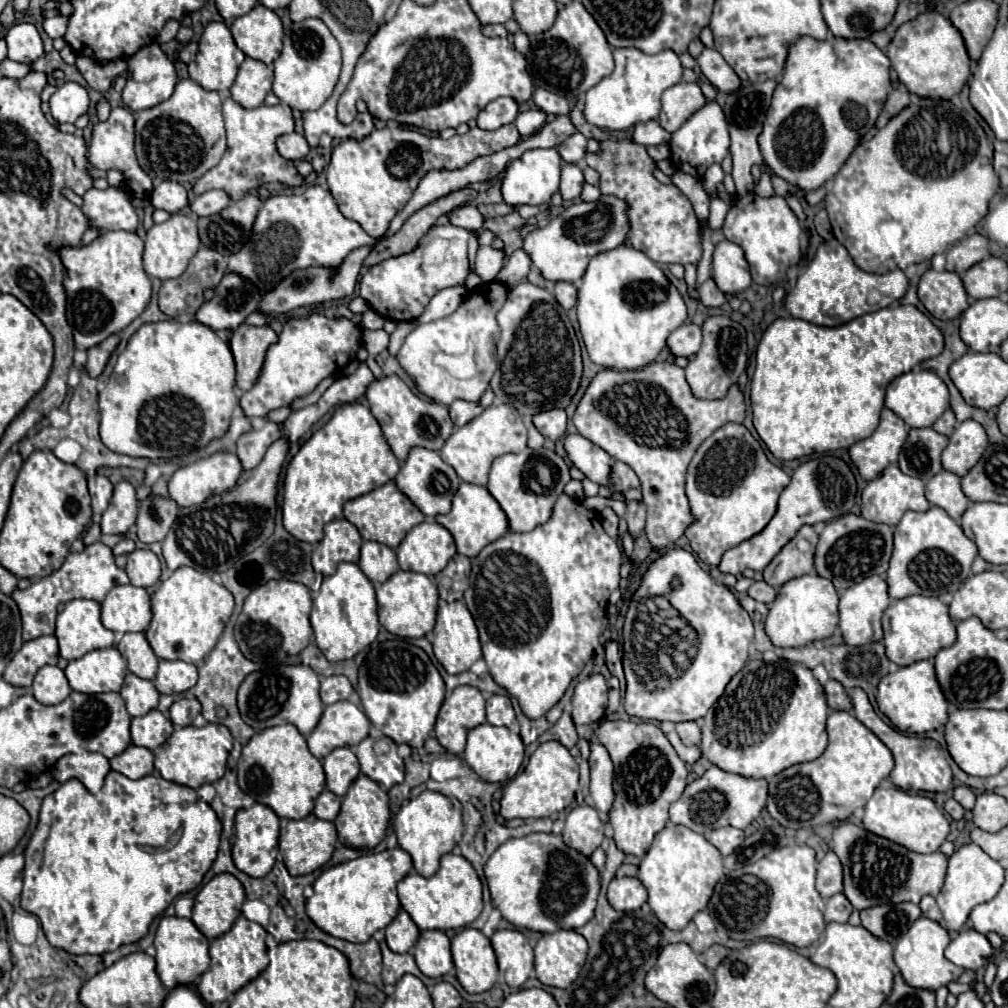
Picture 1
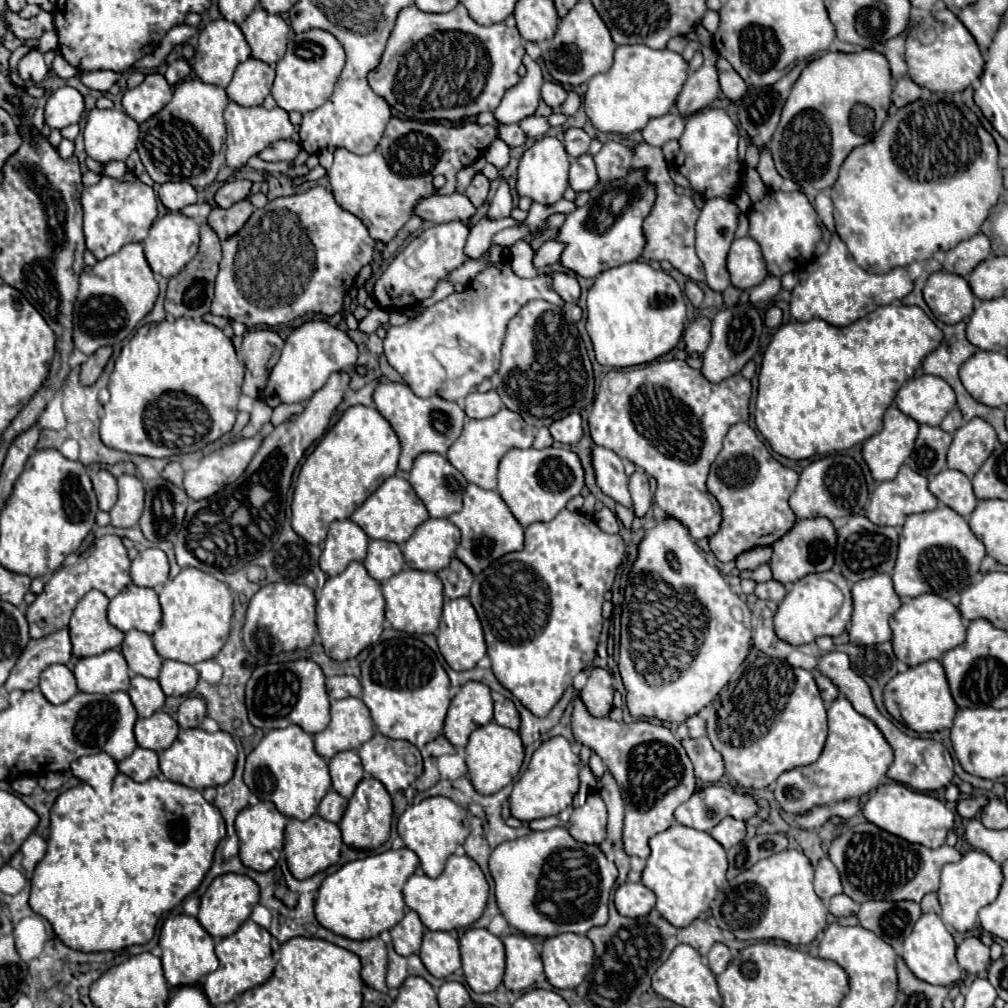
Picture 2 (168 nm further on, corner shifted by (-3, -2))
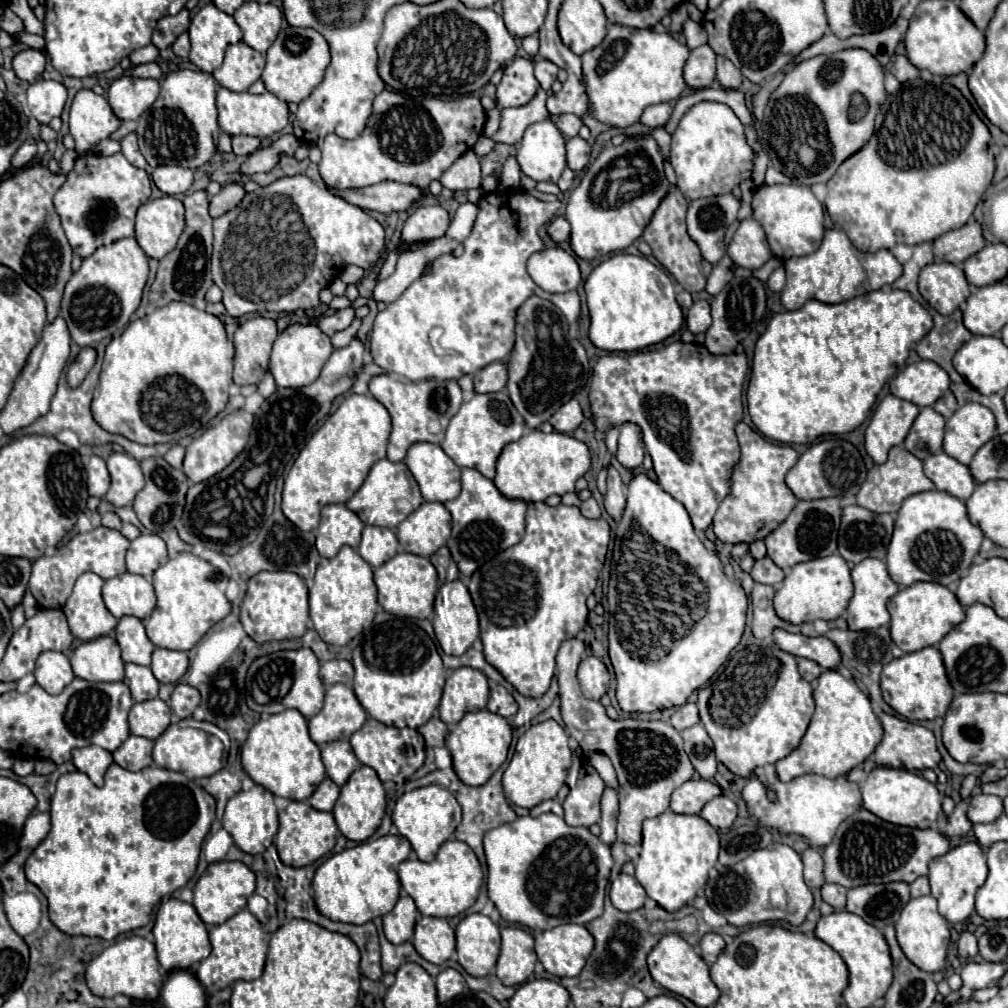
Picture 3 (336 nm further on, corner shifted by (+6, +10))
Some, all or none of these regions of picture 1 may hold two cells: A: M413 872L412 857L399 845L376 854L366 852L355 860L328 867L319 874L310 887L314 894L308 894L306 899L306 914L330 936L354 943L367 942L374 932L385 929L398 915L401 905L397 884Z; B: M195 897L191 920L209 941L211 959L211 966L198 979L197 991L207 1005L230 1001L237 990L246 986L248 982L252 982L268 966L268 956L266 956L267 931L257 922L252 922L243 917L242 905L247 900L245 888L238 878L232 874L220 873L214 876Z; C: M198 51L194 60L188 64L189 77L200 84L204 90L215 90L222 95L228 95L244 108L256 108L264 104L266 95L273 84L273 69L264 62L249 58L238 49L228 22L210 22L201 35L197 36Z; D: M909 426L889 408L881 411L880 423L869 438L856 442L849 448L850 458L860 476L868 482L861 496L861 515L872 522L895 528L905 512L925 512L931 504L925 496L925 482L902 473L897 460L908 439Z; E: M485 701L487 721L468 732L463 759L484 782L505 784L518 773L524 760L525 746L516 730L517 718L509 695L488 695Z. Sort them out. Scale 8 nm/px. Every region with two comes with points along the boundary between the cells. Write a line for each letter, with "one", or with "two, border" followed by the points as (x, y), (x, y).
A: one
B: two, border (241, 915), (233, 922), (229, 930), (209, 941)
C: two, border (247, 57), (237, 68), (236, 75), (229, 86), (228, 94)
D: two, border (896, 463), (892, 462), (877, 478), (867, 481)
E: two, border (487, 721), (493, 725), (504, 725), (515, 730)

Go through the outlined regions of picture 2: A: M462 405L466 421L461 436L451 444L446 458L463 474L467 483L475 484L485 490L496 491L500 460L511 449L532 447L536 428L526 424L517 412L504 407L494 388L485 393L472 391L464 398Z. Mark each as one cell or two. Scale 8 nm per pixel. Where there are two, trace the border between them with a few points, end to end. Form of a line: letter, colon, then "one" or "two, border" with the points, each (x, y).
A: two, border (502, 405), (493, 415), (466, 419)

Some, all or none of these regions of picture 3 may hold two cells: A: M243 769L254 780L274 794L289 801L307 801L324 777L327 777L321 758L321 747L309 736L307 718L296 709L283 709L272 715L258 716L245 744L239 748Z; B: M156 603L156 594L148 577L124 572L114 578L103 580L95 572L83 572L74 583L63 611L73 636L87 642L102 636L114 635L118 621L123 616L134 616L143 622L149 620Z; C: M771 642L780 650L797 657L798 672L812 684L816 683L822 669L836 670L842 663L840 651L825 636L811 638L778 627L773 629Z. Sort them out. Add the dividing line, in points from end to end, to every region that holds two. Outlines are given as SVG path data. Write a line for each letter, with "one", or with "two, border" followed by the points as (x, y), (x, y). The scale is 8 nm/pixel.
A: one
B: two, border (105, 580), (102, 584), (101, 596), (105, 607), (118, 619)
C: two, border (797, 657), (812, 659), (823, 668)

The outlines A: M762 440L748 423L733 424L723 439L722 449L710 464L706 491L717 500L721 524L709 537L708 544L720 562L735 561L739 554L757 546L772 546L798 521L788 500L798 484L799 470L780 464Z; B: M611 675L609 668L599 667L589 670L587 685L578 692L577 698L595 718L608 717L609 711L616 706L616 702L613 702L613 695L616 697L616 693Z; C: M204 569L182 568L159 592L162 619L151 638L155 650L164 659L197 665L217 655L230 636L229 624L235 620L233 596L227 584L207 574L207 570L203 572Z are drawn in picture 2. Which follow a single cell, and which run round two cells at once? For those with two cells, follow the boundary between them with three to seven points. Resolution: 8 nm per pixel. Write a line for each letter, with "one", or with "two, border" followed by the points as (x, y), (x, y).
A: one
B: one
C: one

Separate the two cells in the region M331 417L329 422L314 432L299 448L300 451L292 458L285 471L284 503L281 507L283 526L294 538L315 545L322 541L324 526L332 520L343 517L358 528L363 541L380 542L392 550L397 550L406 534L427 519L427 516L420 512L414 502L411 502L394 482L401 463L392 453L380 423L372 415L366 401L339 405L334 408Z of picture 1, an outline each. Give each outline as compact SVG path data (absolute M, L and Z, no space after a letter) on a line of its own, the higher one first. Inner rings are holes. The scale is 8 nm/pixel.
M366 401L339 405L331 417L299 448L285 471L283 526L294 538L310 545L322 541L328 522L343 517L346 502L394 481L401 466Z
M390 481L371 490L368 494L346 502L343 508L343 518L358 528L363 541L380 542L392 550L397 550L406 534L414 526L427 519L427 516L424 516L420 509L414 505L414 502L411 502L410 498L401 492L394 481Z

